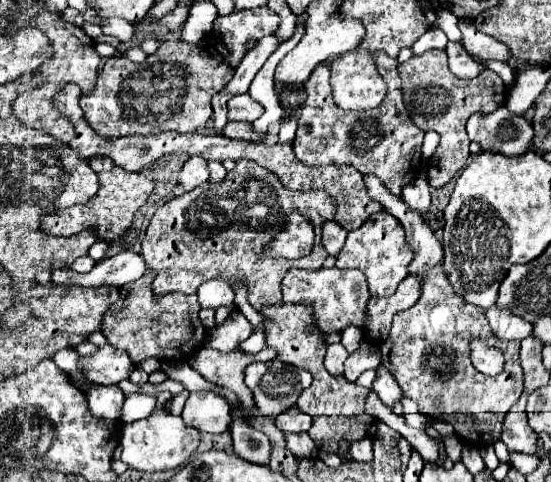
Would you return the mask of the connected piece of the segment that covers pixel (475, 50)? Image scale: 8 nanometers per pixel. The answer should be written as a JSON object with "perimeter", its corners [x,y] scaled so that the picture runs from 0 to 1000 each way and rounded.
{"perimeter":[[[831,44],[831,56],[835,56],[835,64],[838,64],[838,89],[842,89],[846,106],[849,106],[864,127],[900,122],[900,127],[922,131],[922,122],[926,122],[926,102],[922,102],[915,89],[907,89],[907,85],[900,85],[897,77],[868,64],[857,44]]]}

